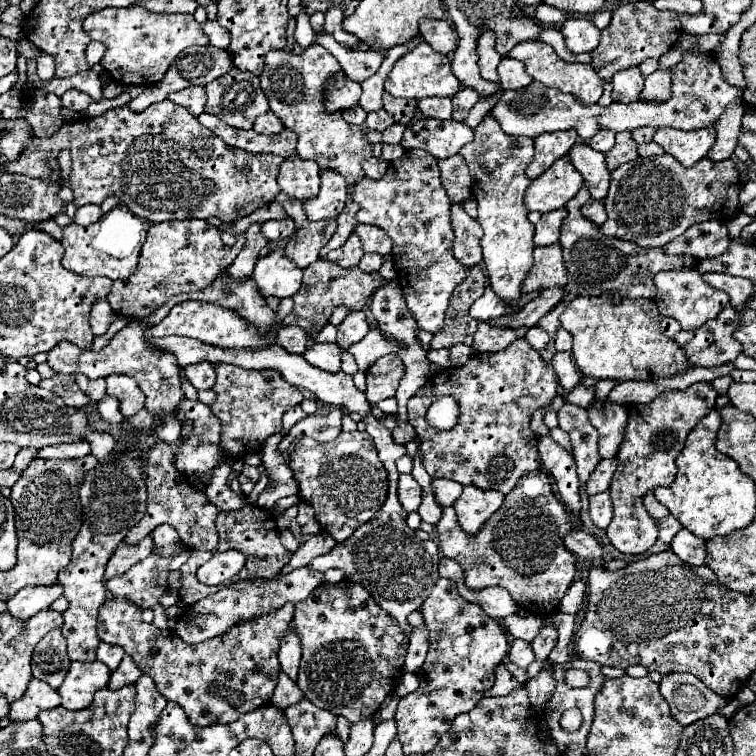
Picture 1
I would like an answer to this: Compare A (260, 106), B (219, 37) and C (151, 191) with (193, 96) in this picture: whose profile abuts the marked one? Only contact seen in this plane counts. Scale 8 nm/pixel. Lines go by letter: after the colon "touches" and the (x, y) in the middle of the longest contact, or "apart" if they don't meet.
A: touches (206, 98)
B: apart
C: touches (182, 106)

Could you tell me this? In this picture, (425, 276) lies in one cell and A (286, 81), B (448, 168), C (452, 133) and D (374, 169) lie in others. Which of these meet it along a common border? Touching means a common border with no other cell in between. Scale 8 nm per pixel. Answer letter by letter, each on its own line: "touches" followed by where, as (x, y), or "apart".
A: touches (356, 180)
B: touches (441, 183)
C: touches (424, 150)
D: touches (378, 178)

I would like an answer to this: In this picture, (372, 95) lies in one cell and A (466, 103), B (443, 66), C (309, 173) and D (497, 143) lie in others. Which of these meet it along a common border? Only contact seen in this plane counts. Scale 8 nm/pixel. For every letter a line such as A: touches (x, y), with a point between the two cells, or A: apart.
A: apart
B: touches (395, 63)
C: apart
D: apart

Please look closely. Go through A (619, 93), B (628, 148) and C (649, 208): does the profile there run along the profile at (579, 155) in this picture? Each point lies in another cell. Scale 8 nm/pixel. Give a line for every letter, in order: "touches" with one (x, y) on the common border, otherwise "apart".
A: apart
B: touches (606, 164)
C: touches (608, 186)

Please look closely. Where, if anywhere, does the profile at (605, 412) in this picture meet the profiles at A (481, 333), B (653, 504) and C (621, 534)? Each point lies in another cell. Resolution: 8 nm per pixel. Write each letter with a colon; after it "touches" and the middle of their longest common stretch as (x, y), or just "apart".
A: apart
B: apart
C: touches (623, 431)

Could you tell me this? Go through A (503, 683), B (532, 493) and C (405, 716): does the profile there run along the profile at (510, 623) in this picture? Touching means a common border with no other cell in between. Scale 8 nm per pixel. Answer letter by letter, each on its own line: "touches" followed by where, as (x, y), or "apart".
A: apart
B: touches (535, 615)
C: touches (502, 626)

